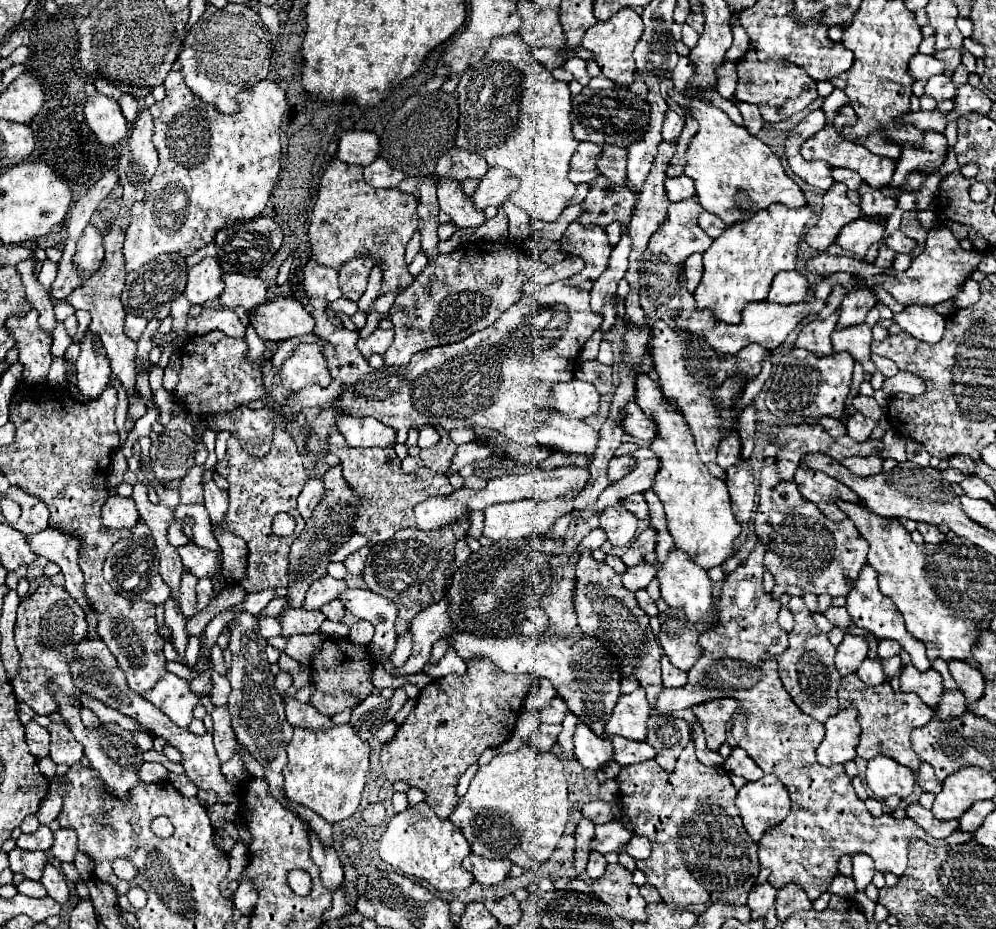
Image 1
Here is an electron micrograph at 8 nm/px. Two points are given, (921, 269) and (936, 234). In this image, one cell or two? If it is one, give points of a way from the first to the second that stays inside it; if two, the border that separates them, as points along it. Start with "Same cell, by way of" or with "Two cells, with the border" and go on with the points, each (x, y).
Same cell, by way of (924, 267), (938, 265), (945, 247)

